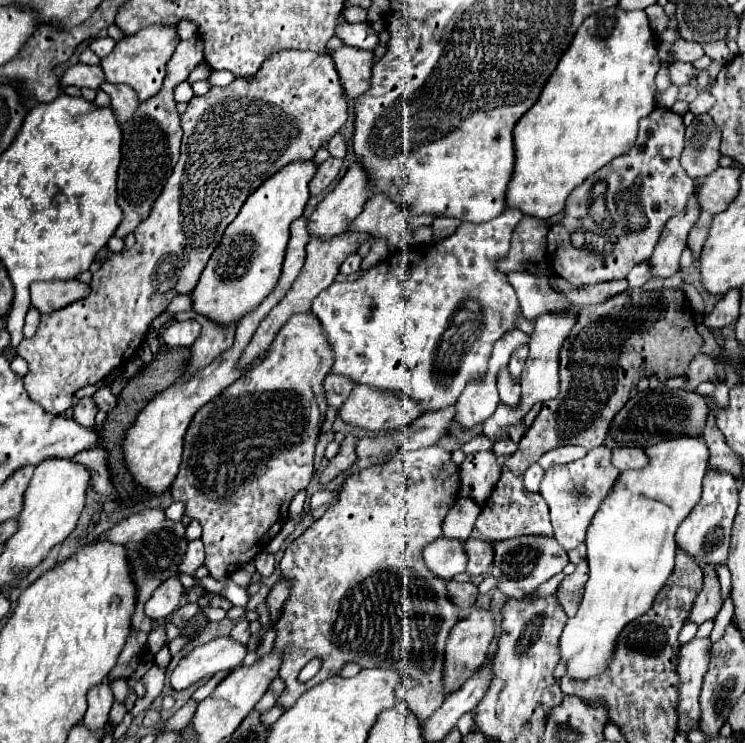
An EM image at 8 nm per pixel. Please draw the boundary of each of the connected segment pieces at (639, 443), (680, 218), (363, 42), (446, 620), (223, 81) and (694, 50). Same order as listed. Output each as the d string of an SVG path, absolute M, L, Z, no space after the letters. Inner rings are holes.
M645 389L627 401L627 405L617 413L613 425L609 429L609 437L605 441L607 447L641 447L647 449L659 441L679 439L679 437L703 437L703 429L707 423L709 407L705 399L687 389Z
M695 191L691 193L687 207L667 221L659 237L659 243L649 259L649 263L653 265L655 277L669 277L679 269L681 251L687 247L689 231L693 229L699 215L701 215L701 207L697 201L697 191Z
M365 21L365 23L345 23L337 27L337 37L343 39L345 45L359 47L359 49L375 49L379 45L379 33Z
M433 445L417 451L399 449L389 461L371 465L367 469L349 475L339 489L337 501L327 507L325 515L317 519L303 535L299 535L285 549L279 567L283 577L293 579L293 589L277 621L275 645L285 651L279 677L287 685L277 701L279 705L289 709L305 691L337 675L343 663L355 661L361 667L399 669L405 679L411 679L413 675L421 673L421 685L415 687L411 695L407 695L407 691L403 691L401 695L401 699L409 703L411 711L421 721L421 725L441 707L445 699L445 685L443 685L445 641L453 625L459 621L459 607L445 593L447 581L435 577L427 569L423 561L423 549L427 543L441 537L443 533L441 523L451 503L459 495L459 485L461 485L461 467L451 463L451 453L445 447ZM391 471L435 471L435 477L433 475L395 477L391 475ZM409 479L413 479L415 491L409 489ZM313 657L323 659L321 671L311 681L299 683L297 681L299 671Z
M211 71L211 75L207 77L209 85L217 85L217 87L225 87L229 85L233 79L237 79L231 71Z
M679 39L673 45L671 51L673 51L673 57L677 61L689 61L689 63L693 63L693 61L697 61L697 59L701 59L705 55L705 51L703 51L703 47L699 43L689 43L685 39Z

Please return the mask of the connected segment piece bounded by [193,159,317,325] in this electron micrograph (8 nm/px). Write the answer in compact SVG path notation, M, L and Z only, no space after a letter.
M311 159L293 161L281 167L247 197L241 213L225 229L217 253L213 253L201 273L201 281L193 289L193 311L217 319L221 325L227 325L229 321L237 323L273 291L281 275L289 225L303 215L309 201L309 183L315 171L317 163Z

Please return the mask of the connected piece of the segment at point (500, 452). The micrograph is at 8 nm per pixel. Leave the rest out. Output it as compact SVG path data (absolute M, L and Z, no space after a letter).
M501 439L501 441L493 443L493 449L491 451L493 451L495 457L509 459L509 455L513 455L517 451L517 443L513 443L511 439Z

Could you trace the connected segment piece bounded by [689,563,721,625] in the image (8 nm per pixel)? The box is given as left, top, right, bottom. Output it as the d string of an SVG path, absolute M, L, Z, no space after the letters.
M699 563L703 573L705 573L705 583L703 583L703 591L699 593L693 611L691 611L691 621L695 623L703 623L707 619L713 619L719 611L719 599L721 599L721 587L719 587L719 577L713 565L709 563Z

